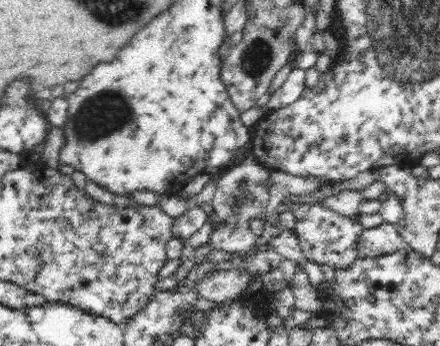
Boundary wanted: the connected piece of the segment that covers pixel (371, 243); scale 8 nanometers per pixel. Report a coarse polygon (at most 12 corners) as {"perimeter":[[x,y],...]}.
{"perimeter":[[396,225],[367,229],[358,242],[363,257],[395,253],[406,246]]}

